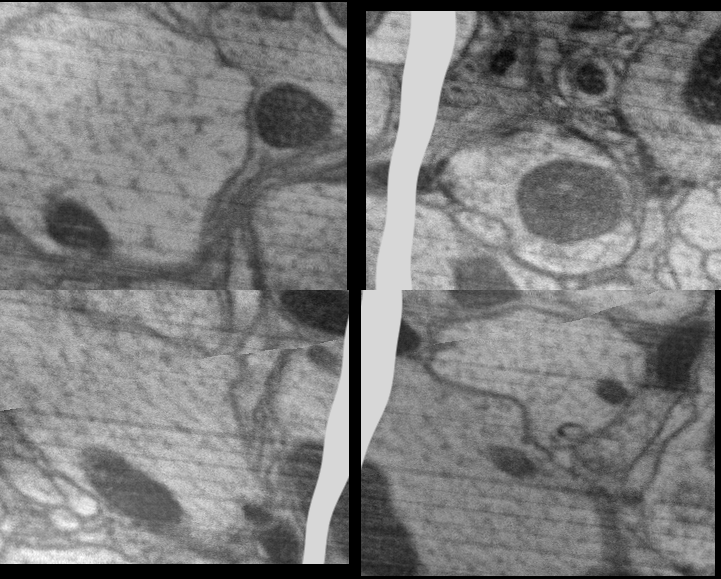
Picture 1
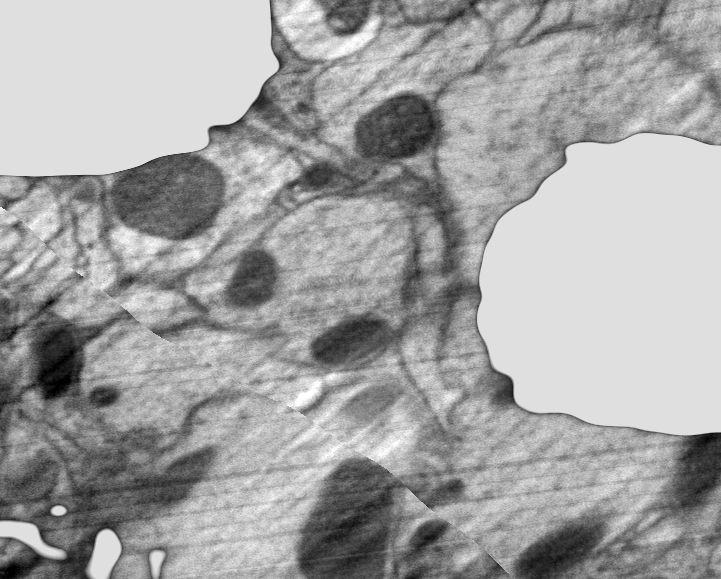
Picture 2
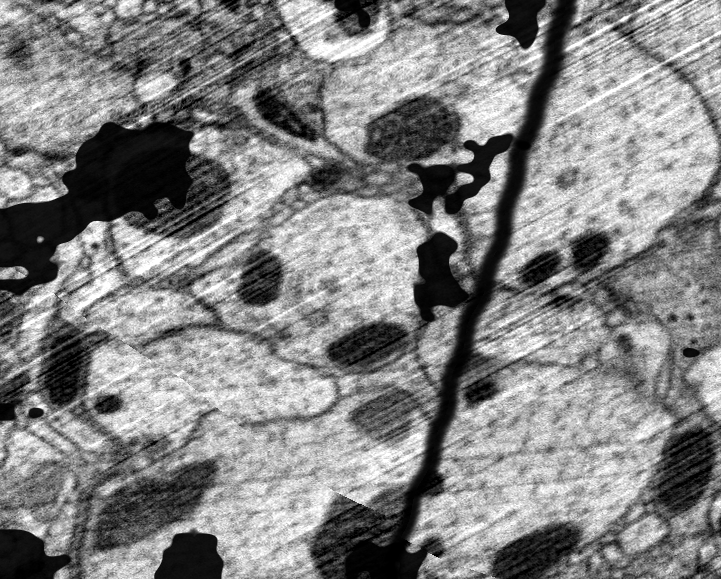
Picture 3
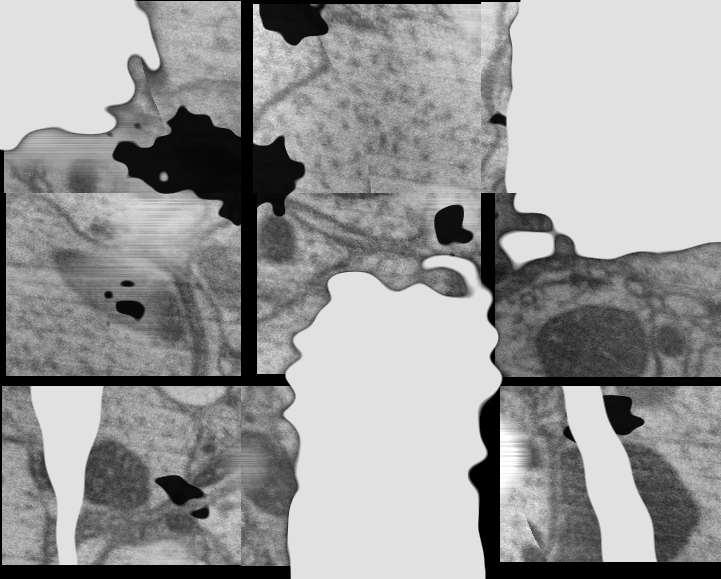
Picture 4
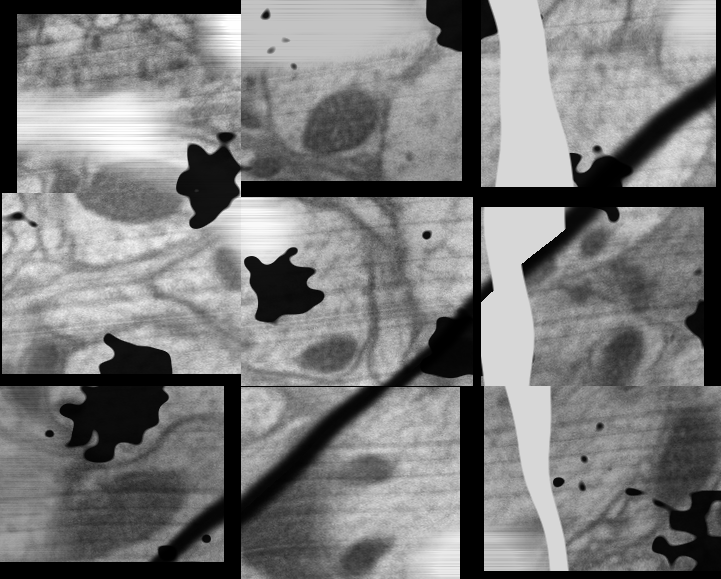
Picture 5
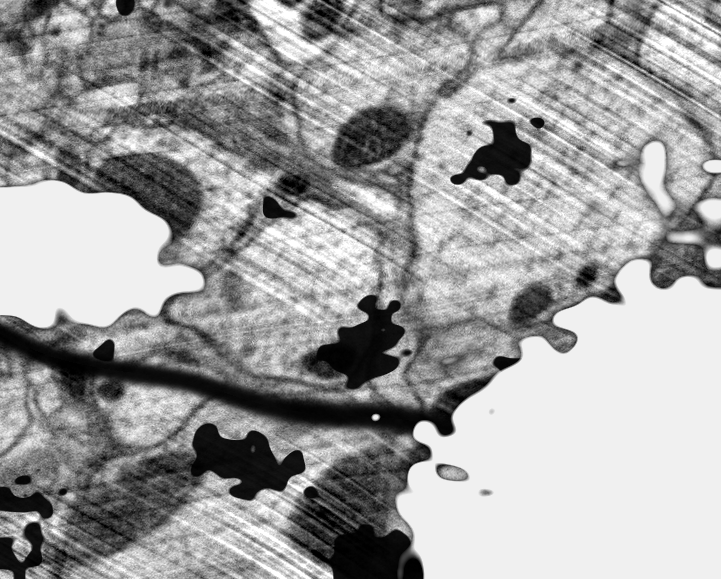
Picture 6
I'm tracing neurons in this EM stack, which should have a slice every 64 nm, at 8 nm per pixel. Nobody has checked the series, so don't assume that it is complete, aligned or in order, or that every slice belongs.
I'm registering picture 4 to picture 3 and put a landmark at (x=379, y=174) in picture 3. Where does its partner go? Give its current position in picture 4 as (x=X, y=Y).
(x=130, y=519)

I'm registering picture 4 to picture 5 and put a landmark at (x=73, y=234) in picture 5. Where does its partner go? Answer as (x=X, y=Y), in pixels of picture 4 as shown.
(x=424, y=209)

